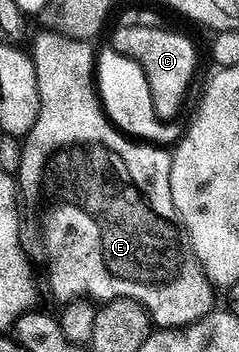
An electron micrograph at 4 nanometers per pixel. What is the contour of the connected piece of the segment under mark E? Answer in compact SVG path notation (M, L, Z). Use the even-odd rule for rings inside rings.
M39 31L34 45L28 48L28 55L34 62L36 82L40 94L40 110L32 130L24 138L22 146L22 161L16 174L16 183L20 189L21 199L38 215L38 232L42 235L42 248L46 251L46 272L50 275L50 292L61 302L73 302L89 298L94 302L110 300L135 300L145 308L151 321L159 329L184 328L188 324L196 324L215 311L215 285L211 284L202 263L196 258L194 248L190 245L190 236L186 233L184 222L172 202L172 186L170 185L171 153L165 147L155 146L149 142L139 142L131 138L111 123L99 99L98 85L95 81L96 48L91 41L73 40L58 32Z

